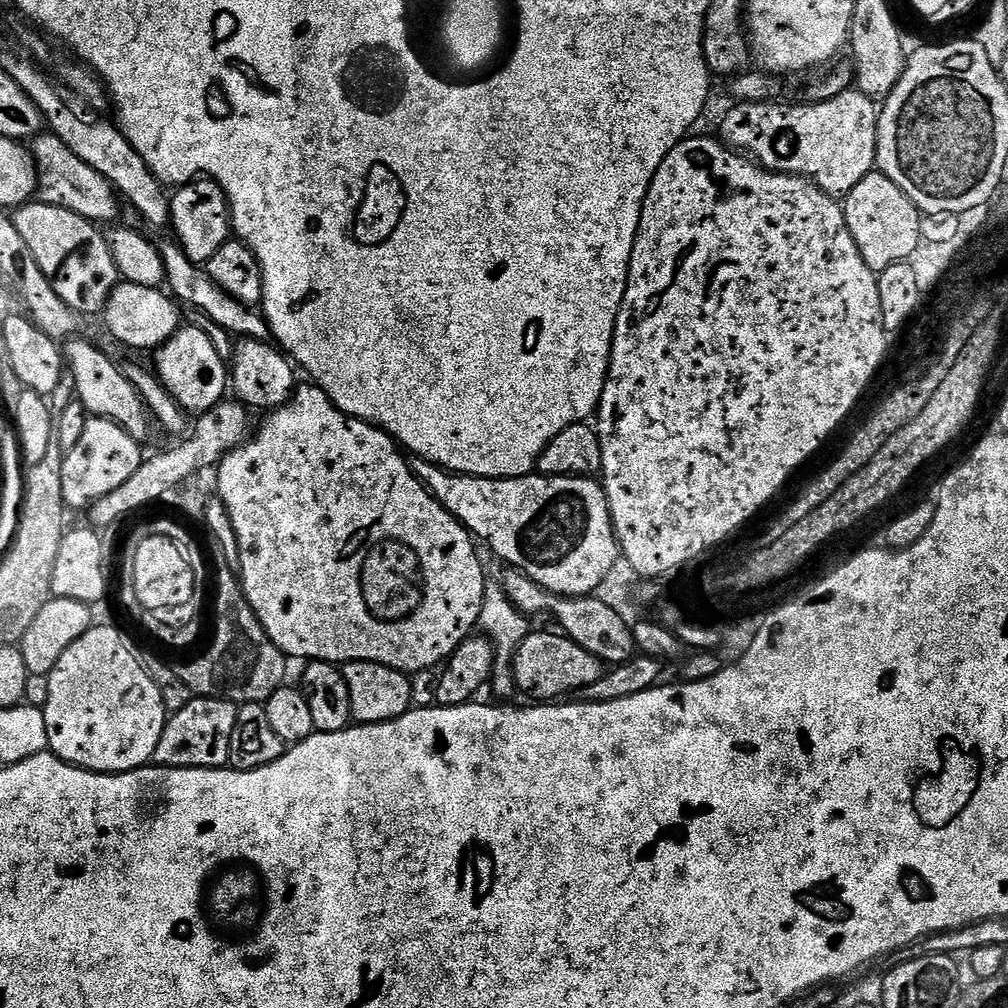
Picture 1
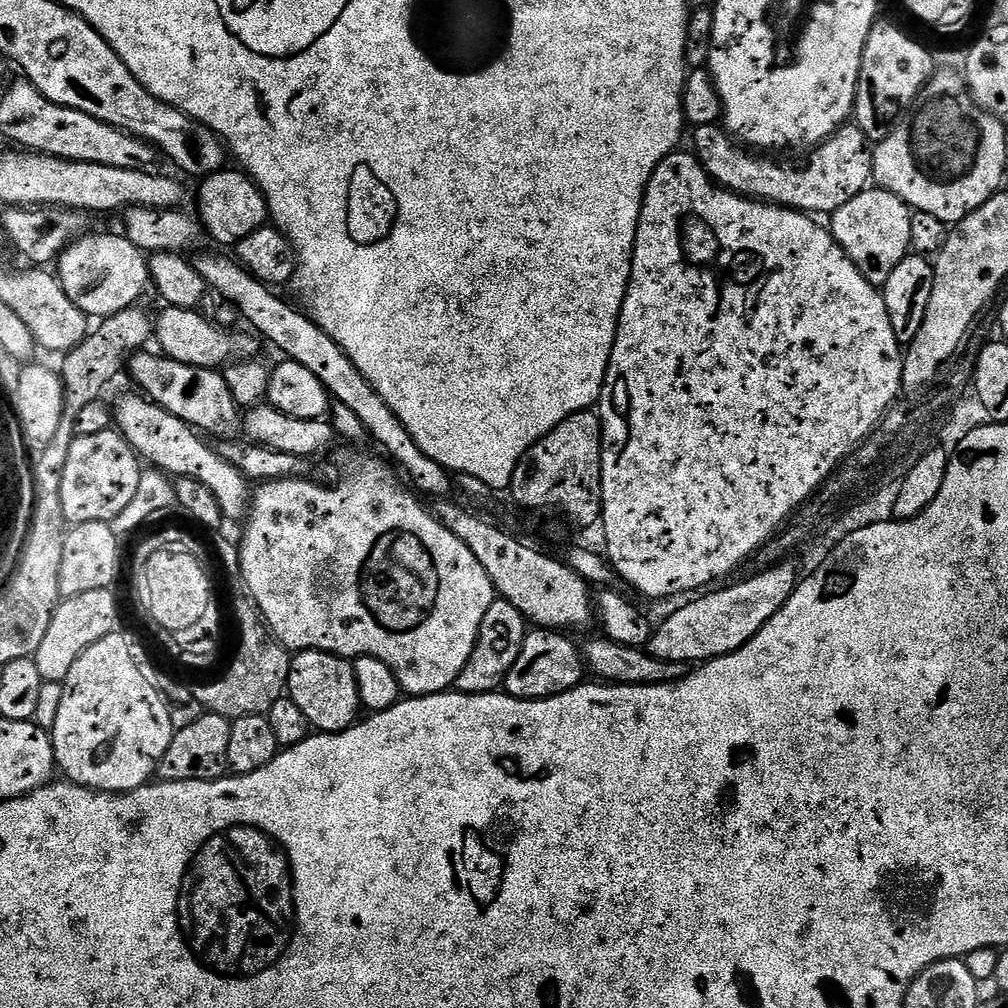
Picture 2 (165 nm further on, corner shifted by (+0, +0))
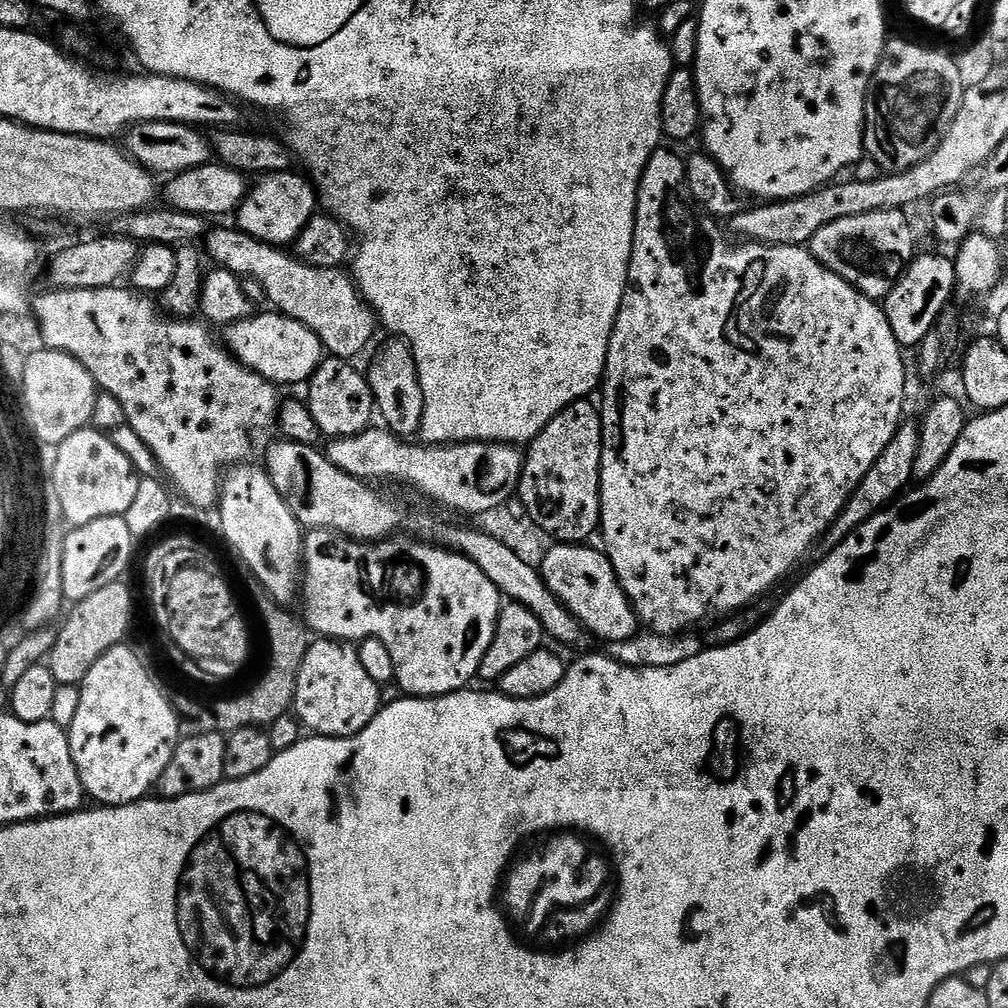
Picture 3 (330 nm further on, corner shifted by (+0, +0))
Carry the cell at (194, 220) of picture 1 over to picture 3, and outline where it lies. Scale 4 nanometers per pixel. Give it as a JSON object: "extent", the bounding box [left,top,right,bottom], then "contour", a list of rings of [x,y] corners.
{"extent":[234,170,318,245],"contour":[[[293,170],[261,175],[249,187],[247,196],[236,209],[234,213],[235,227],[267,244],[295,245],[304,227],[318,212],[318,193],[311,179],[304,177],[303,180],[298,172]]]}

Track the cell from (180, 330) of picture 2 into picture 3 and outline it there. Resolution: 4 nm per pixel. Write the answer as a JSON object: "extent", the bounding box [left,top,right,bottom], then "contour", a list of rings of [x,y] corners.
{"extent":[222,310,325,386],"contour":[[[267,310],[259,316],[253,314],[244,320],[239,320],[227,325],[222,332],[222,343],[237,360],[246,368],[257,372],[262,378],[266,378],[272,384],[285,386],[284,384],[307,385],[314,373],[318,370],[321,360],[325,359],[324,344],[302,322],[298,322],[289,316],[283,316],[281,312]]]}

